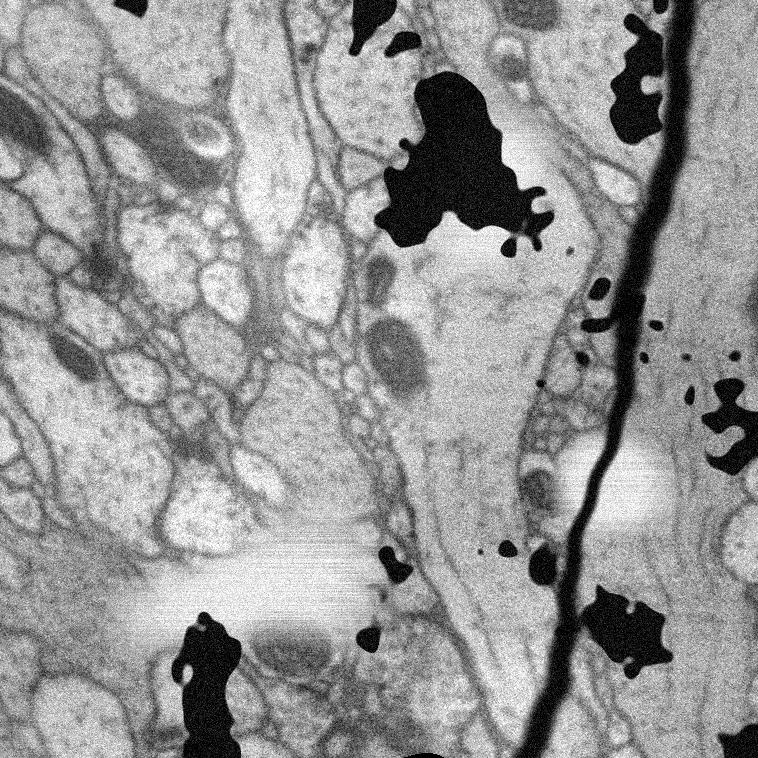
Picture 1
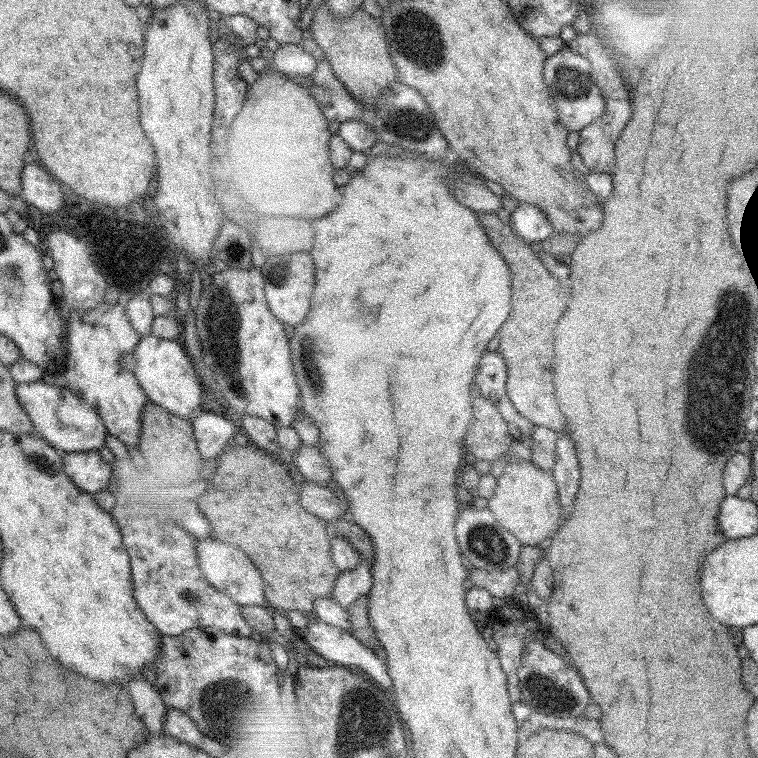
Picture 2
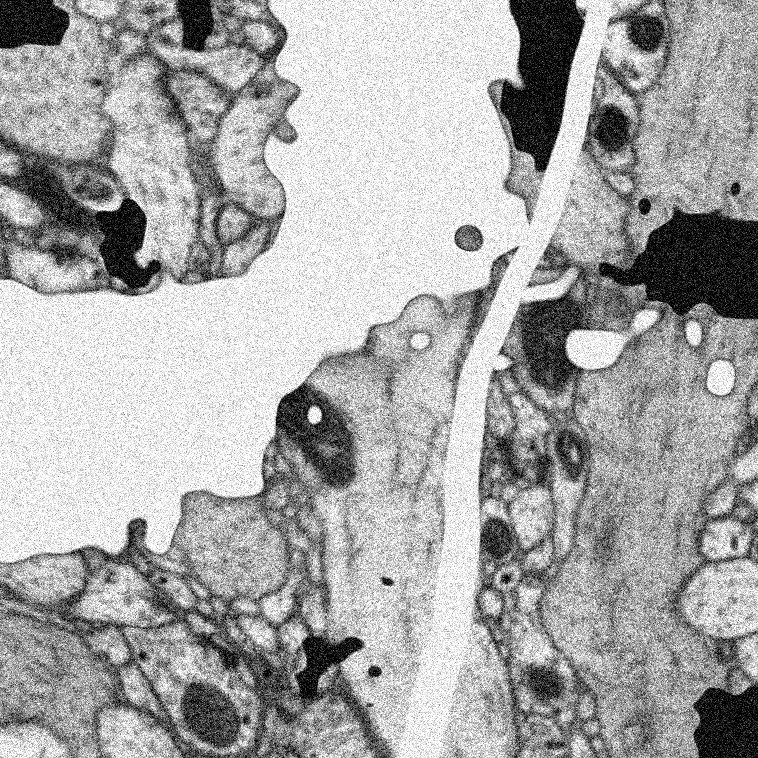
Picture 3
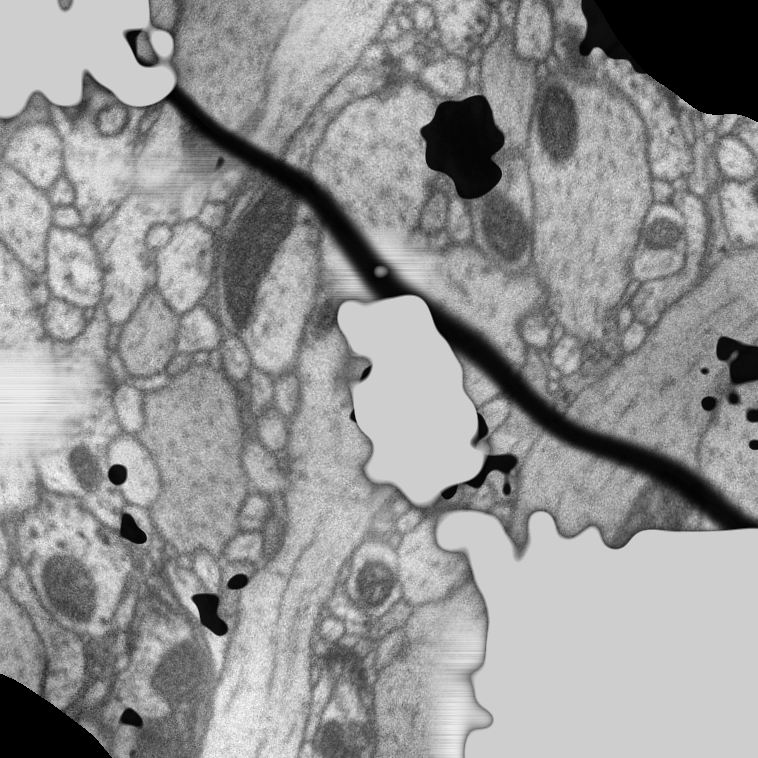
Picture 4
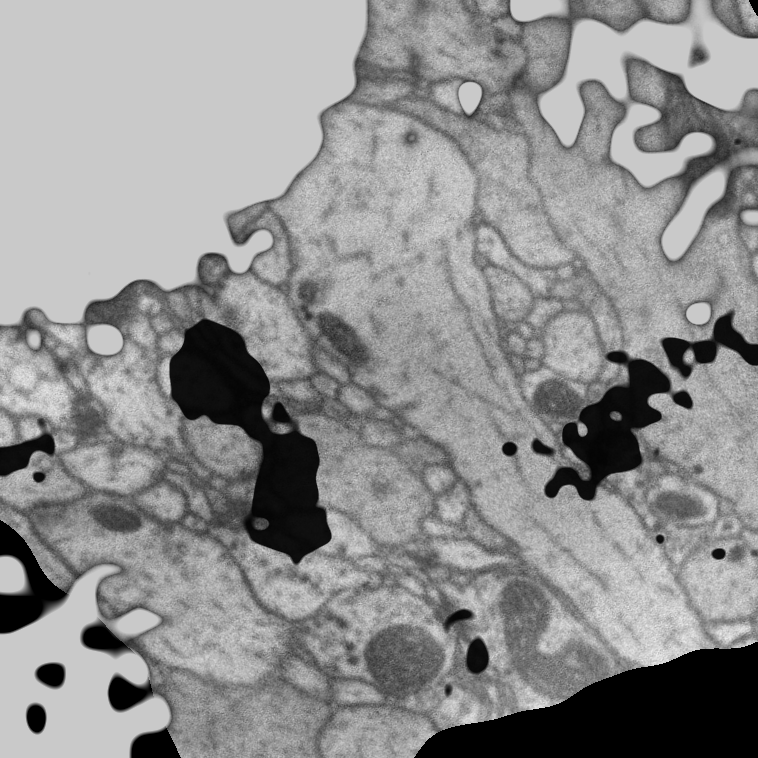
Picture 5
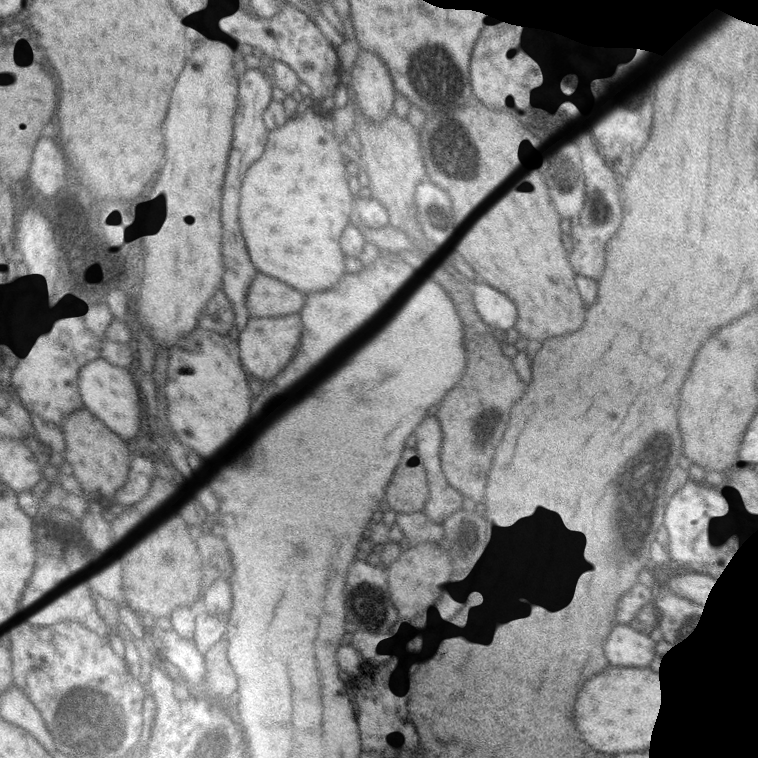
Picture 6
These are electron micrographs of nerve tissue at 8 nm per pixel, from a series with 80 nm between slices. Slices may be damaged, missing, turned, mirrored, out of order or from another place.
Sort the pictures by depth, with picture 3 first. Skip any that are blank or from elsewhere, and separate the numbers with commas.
3, 1, 6, 5, 2, 4

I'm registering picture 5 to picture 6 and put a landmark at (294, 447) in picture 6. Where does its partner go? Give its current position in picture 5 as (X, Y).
(403, 322)

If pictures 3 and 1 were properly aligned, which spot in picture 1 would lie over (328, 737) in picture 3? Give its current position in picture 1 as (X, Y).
(430, 664)

